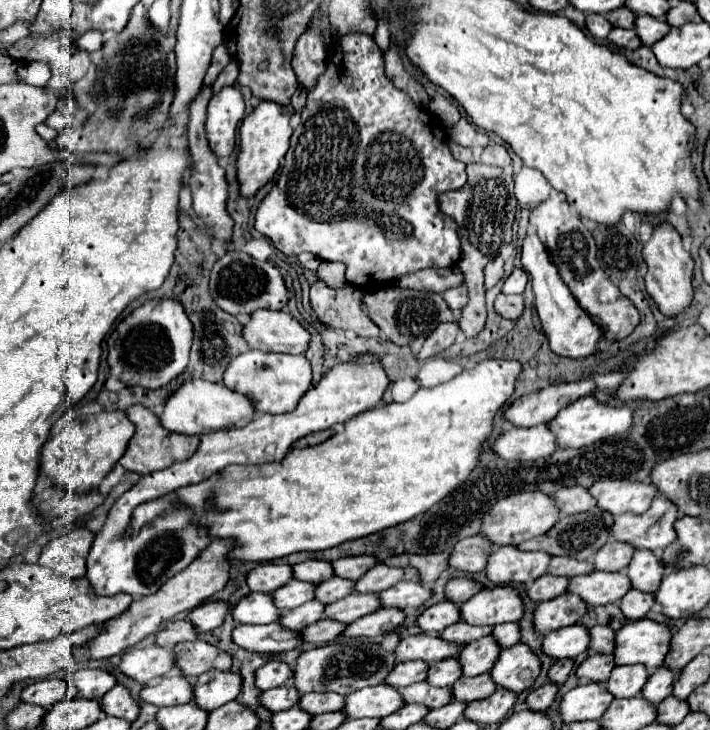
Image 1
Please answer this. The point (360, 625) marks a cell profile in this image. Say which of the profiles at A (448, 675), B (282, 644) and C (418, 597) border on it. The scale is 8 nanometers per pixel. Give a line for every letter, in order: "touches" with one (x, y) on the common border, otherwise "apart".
A: apart
B: apart
C: touches (394, 608)

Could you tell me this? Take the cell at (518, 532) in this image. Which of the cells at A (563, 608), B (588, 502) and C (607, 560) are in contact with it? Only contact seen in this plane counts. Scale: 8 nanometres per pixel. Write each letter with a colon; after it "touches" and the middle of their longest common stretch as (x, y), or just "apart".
A: apart
B: touches (556, 505)
C: apart

